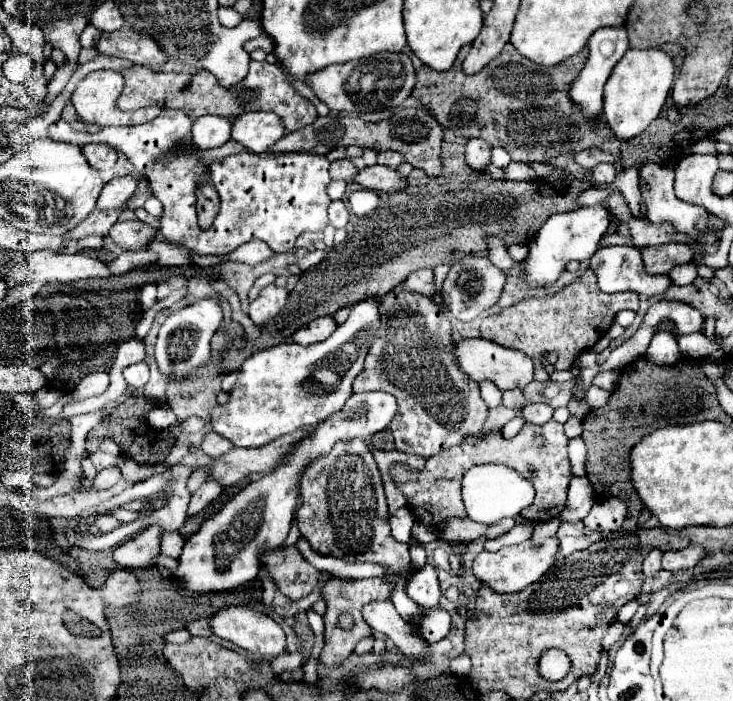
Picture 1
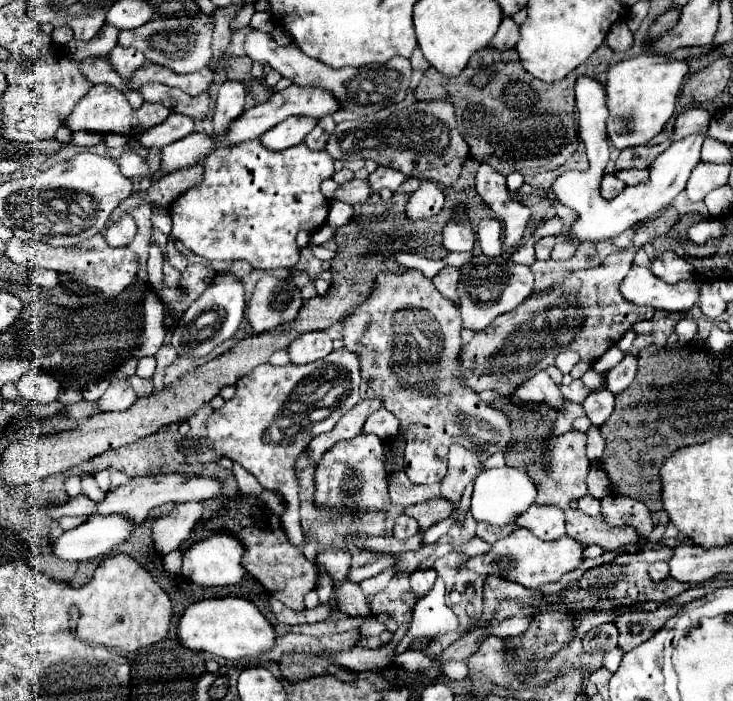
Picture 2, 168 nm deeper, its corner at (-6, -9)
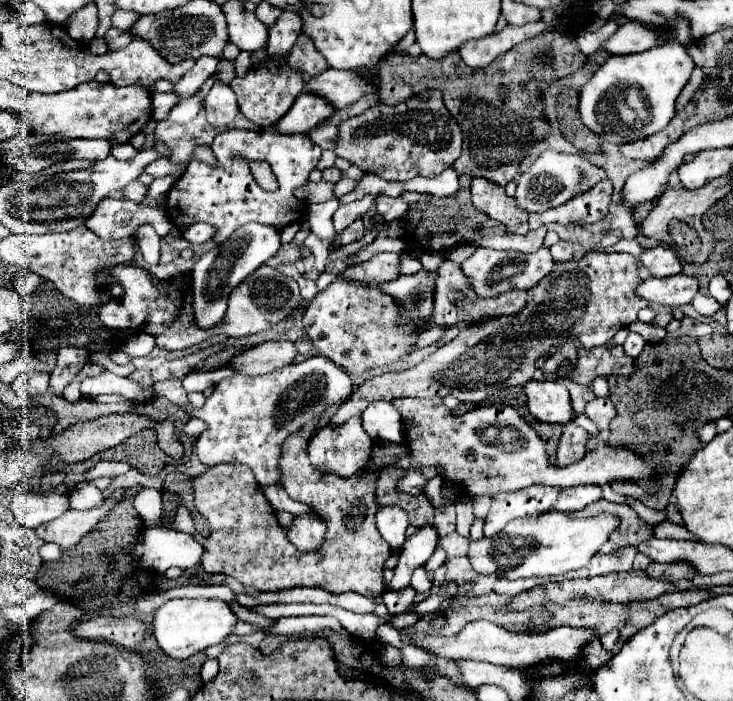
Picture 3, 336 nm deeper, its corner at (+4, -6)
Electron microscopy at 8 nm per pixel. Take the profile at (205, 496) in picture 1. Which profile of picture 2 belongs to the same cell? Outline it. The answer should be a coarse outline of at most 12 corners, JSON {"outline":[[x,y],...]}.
{"outline":[[185,502],[153,522],[159,554],[189,538],[203,518],[203,504]]}

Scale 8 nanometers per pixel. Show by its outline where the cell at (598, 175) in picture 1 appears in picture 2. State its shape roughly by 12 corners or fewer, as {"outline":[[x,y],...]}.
{"outline":[[613,174],[601,180],[601,196],[615,198],[625,182]]}

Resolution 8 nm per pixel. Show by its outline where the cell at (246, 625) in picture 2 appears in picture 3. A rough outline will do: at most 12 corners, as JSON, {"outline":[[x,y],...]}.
{"outline":[[171,599],[153,637],[175,659],[221,643],[237,617],[219,599]]}

